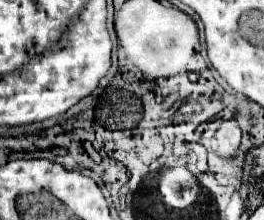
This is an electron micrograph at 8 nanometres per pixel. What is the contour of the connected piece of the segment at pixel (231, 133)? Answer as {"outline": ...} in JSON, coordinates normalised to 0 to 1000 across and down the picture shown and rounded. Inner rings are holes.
{"outline":[[[886,541],[871,550],[841,550],[833,586],[818,595],[818,641],[826,641],[826,677],[818,695],[848,723],[879,723],[902,695],[909,668],[909,577],[894,568]]]}

